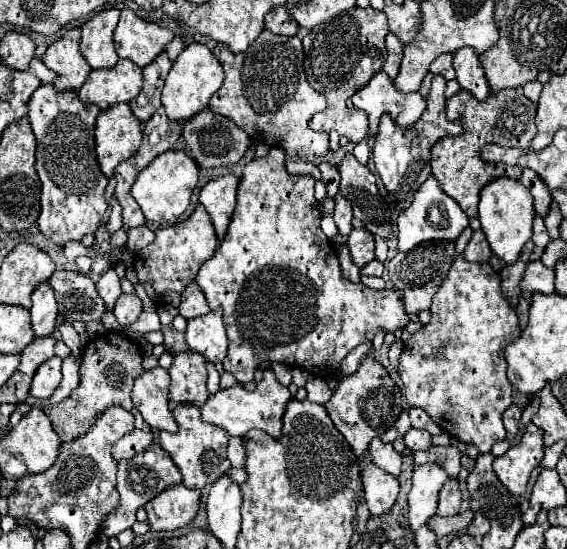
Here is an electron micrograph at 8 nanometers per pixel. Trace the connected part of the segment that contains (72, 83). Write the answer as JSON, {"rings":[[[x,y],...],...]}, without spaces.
{"rings":[[[75,26],[63,38],[53,42],[41,58],[53,72],[61,76],[53,84],[57,90],[79,90],[91,72],[91,66],[79,52],[79,38],[81,34]]]}

